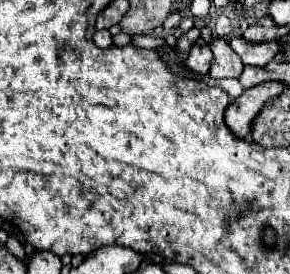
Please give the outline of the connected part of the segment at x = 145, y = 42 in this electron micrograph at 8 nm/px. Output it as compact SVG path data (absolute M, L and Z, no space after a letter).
M144 34L133 36L131 43L139 48L156 49L162 46L165 41L162 38L157 38L153 35Z

